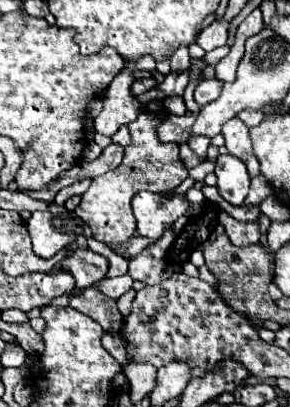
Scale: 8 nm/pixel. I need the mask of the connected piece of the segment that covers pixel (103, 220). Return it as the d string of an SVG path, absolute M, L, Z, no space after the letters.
M141 112L135 122L129 124L129 132L133 142L125 148L123 162L119 168L105 172L99 178L93 178L89 190L81 196L81 204L75 208L75 214L79 214L91 228L93 238L99 242L105 242L107 246L125 244L135 234L135 216L131 212L131 198L141 190L153 190L153 192L167 192L177 188L187 178L187 168L179 160L179 146L169 142L163 144L157 140L157 126L159 118L157 114Z

